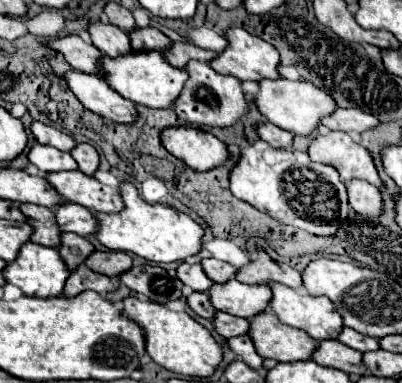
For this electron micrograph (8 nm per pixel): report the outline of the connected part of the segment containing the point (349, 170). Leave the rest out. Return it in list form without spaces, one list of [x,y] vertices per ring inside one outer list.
[[[329,132],[315,136],[307,154],[313,162],[333,166],[345,184],[347,180],[359,178],[367,180],[369,184],[375,184],[379,190],[385,186],[373,164],[373,154],[361,144],[357,144],[349,134]]]

